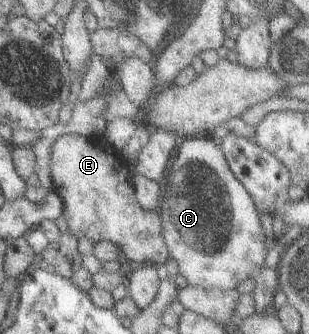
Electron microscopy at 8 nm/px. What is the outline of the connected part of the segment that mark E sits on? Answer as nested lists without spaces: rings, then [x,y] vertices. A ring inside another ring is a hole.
[[[78,133],[58,136],[50,146],[49,176],[52,190],[62,201],[61,217],[66,221],[66,233],[94,243],[113,243],[118,247],[126,269],[140,263],[161,265],[169,258],[161,236],[159,212],[143,210],[138,205],[128,163],[119,150],[108,145],[102,137],[86,137]]]

